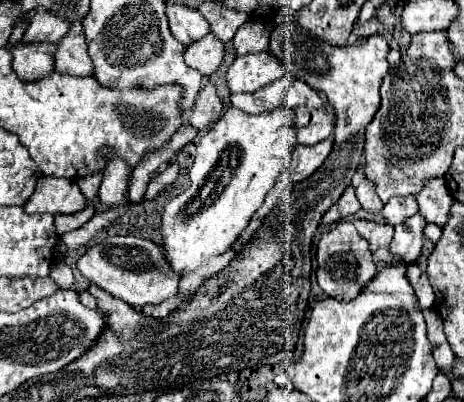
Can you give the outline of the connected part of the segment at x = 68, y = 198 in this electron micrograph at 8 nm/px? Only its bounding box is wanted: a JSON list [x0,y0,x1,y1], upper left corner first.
[26,176,86,214]

